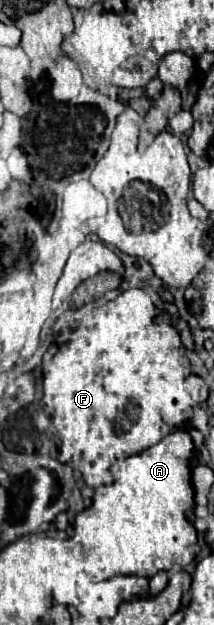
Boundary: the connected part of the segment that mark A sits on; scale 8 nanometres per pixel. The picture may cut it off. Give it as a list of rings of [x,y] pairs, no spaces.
[[[174,431],[162,437],[154,447],[142,451],[142,455],[130,455],[114,463],[114,483],[98,487],[92,499],[92,507],[76,515],[74,535],[66,541],[42,537],[34,543],[34,557],[40,567],[46,571],[52,583],[52,597],[60,605],[78,605],[84,589],[94,581],[104,581],[114,575],[138,575],[148,579],[154,573],[168,571],[184,559],[192,559],[198,553],[196,531],[186,523],[184,511],[194,507],[194,489],[192,489],[192,461],[194,445],[186,431]]]

